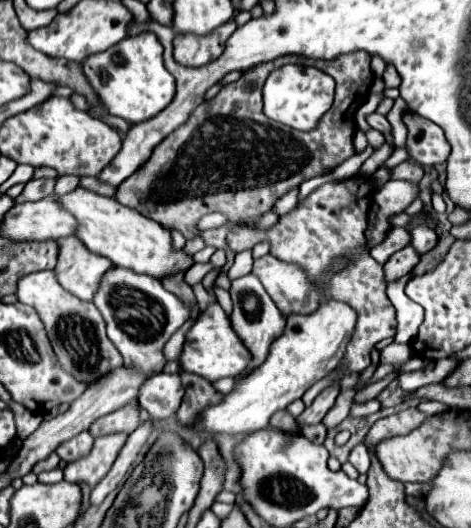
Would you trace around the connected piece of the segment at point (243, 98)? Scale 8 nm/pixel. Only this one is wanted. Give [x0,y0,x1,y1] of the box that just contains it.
[115,50,373,240]

